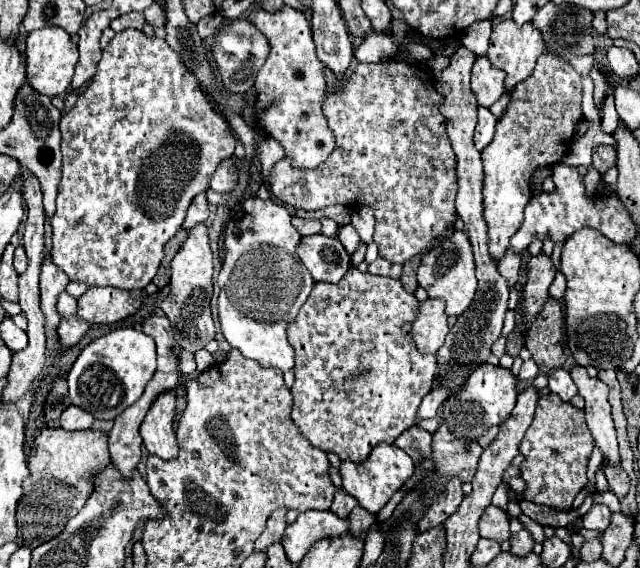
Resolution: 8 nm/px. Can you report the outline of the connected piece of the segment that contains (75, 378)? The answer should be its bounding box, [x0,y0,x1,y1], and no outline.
[68,328,156,420]

